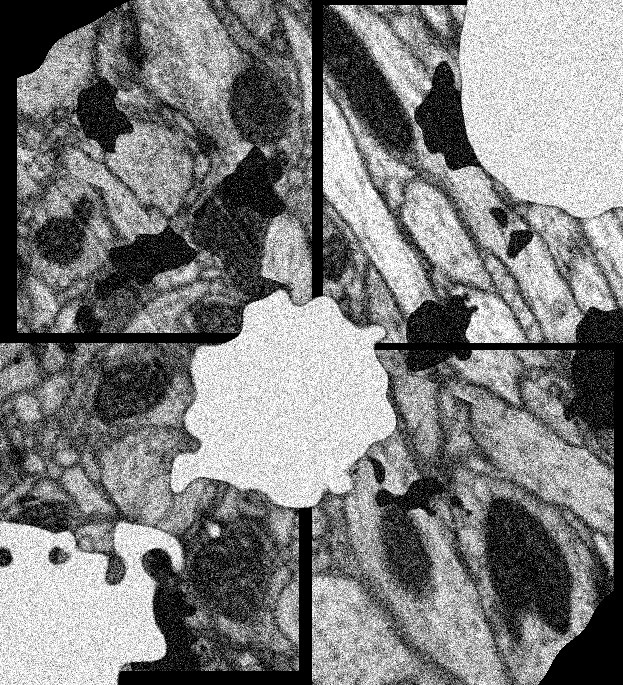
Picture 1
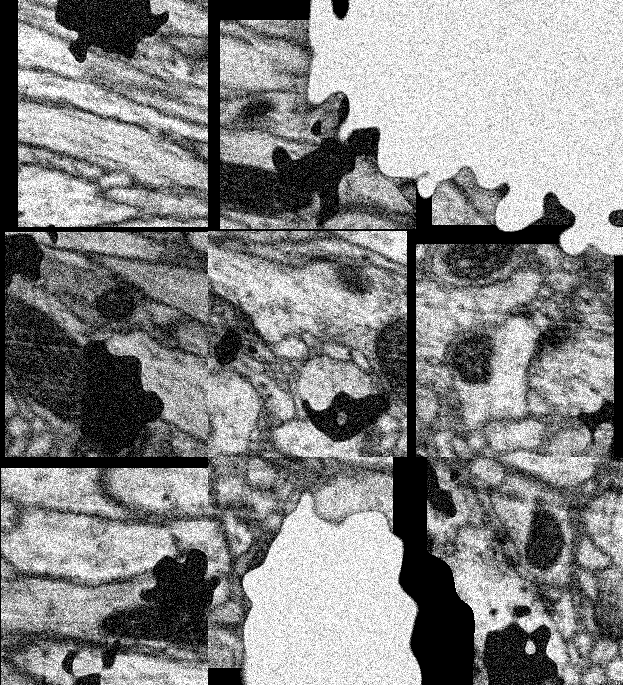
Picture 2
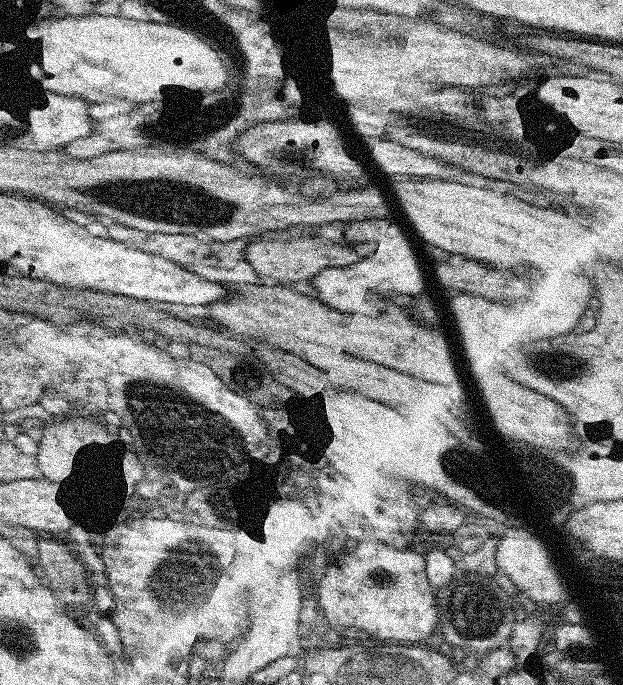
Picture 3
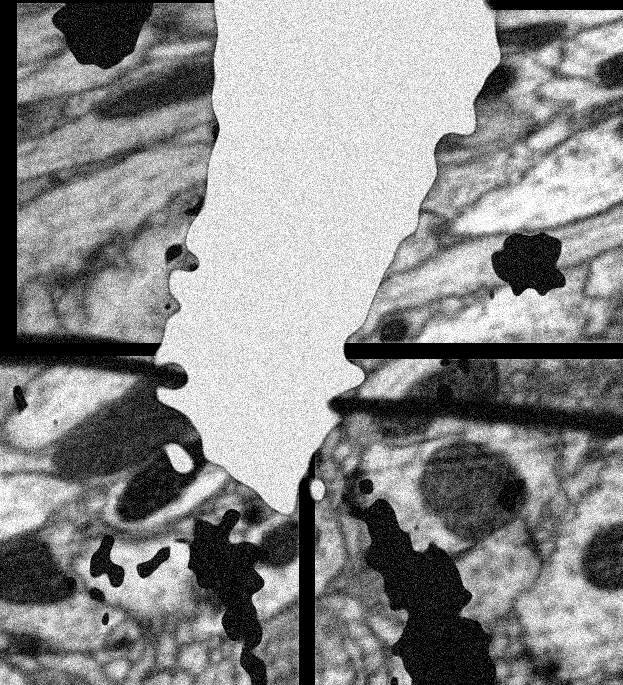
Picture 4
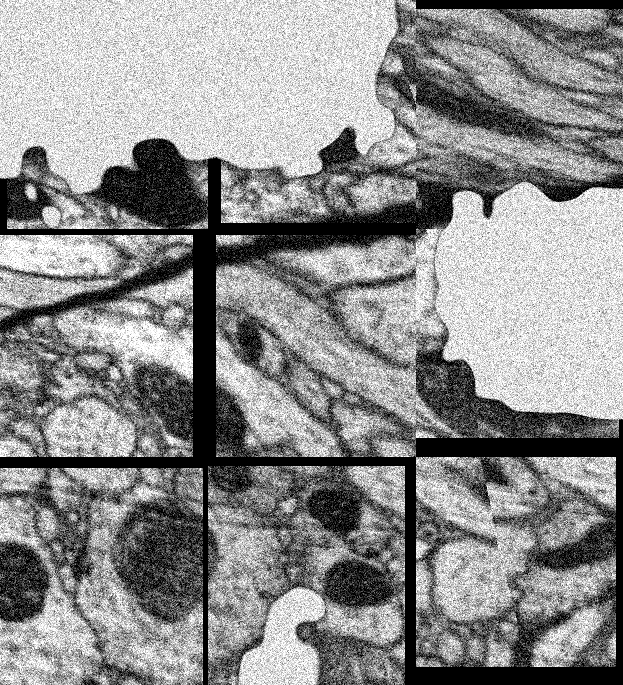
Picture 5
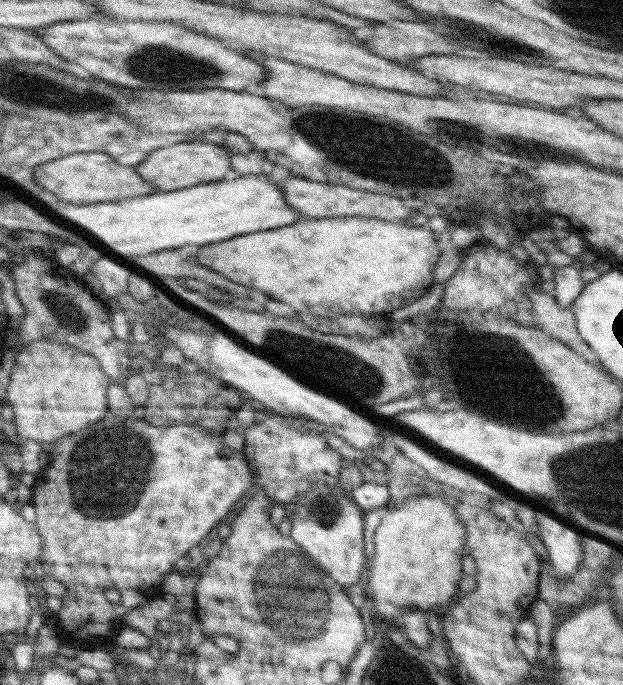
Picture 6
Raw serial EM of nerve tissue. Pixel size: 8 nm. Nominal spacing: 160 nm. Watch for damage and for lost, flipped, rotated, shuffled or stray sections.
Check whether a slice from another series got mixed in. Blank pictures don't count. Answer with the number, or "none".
none

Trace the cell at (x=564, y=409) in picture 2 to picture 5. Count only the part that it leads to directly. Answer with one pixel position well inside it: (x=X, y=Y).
(x=347, y=593)

